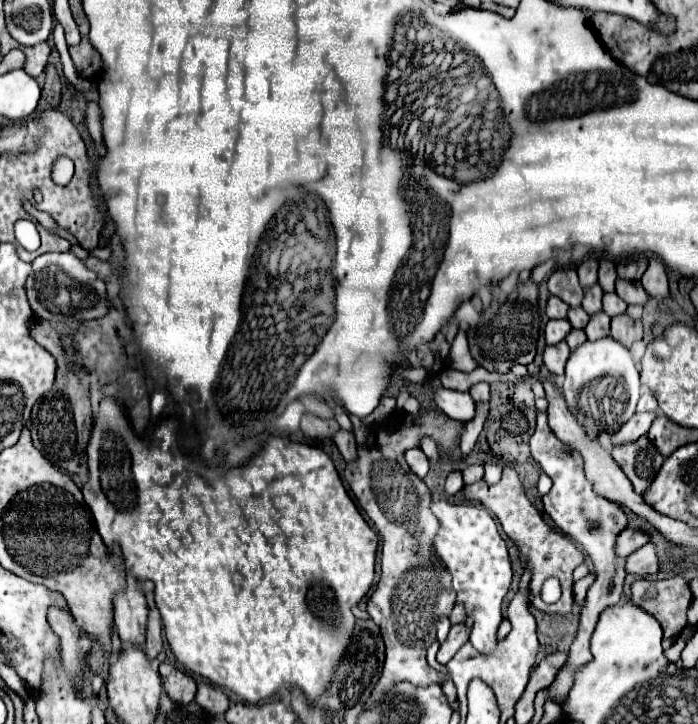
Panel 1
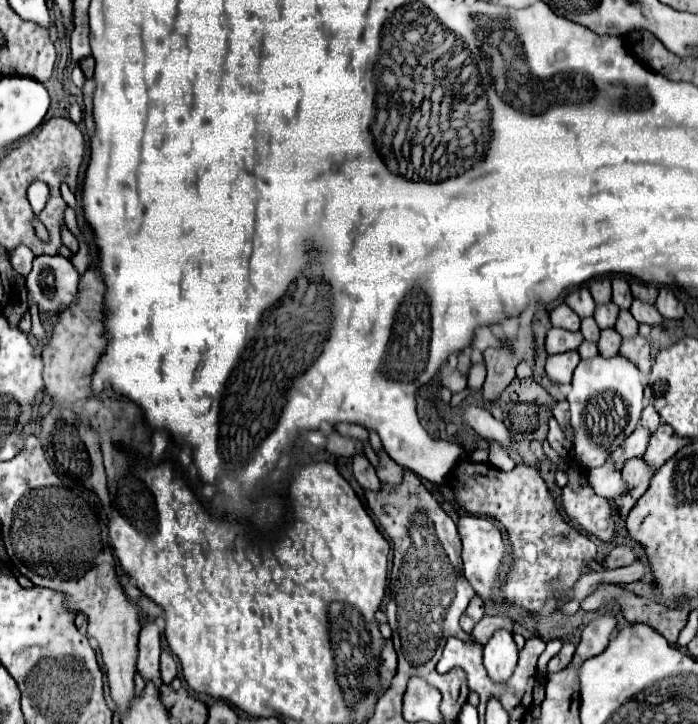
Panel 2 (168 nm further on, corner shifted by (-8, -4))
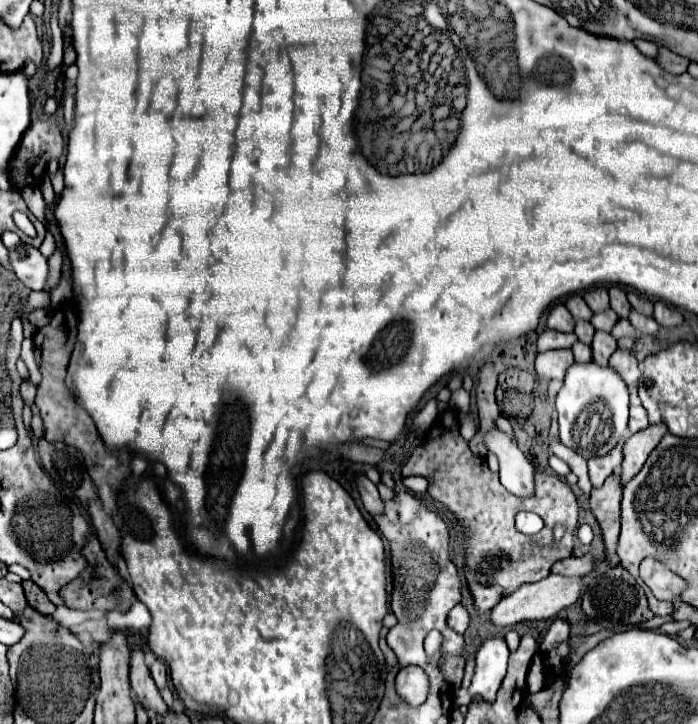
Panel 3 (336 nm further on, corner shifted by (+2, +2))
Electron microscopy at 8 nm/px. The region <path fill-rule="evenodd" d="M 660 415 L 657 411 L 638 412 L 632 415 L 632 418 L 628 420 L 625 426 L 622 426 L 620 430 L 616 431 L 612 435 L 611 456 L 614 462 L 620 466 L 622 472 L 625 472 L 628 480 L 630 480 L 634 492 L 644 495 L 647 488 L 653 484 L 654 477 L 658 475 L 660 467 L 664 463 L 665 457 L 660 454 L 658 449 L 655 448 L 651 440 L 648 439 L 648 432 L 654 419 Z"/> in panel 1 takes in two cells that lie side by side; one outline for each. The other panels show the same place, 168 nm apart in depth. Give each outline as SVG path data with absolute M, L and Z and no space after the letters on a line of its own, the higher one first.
M657 411L638 412L632 415L632 418L628 420L625 426L622 426L620 430L616 431L612 435L612 445L623 445L629 442L639 440L641 436L648 435L651 425L654 419L660 415Z
M648 435L627 444L613 446L611 456L625 472L634 492L640 495L644 495L653 484L665 459L648 439Z

